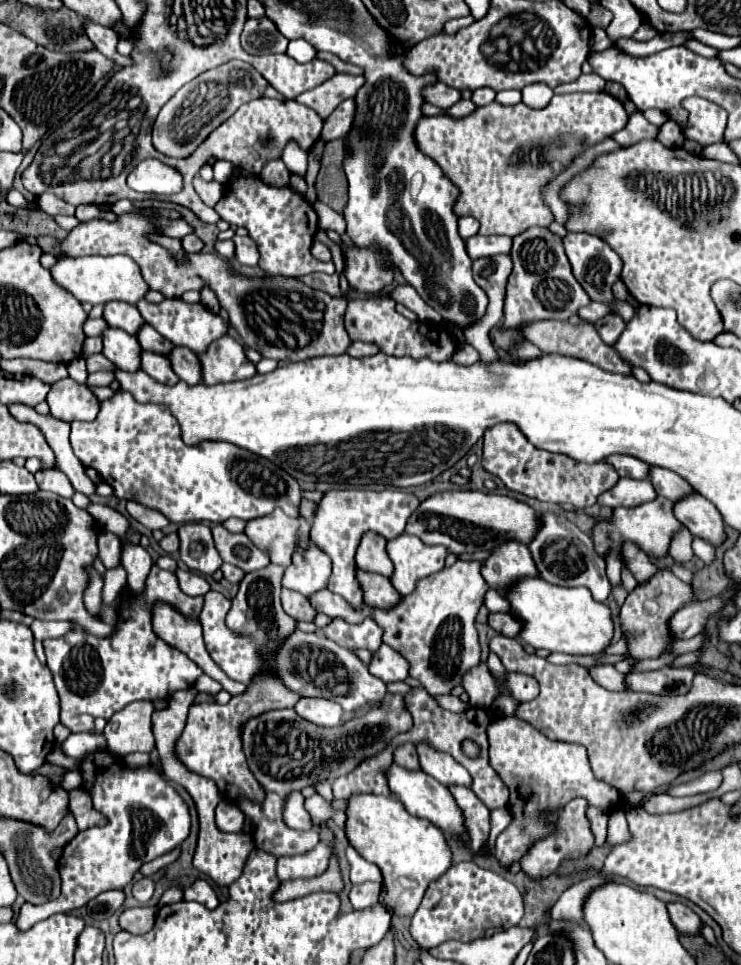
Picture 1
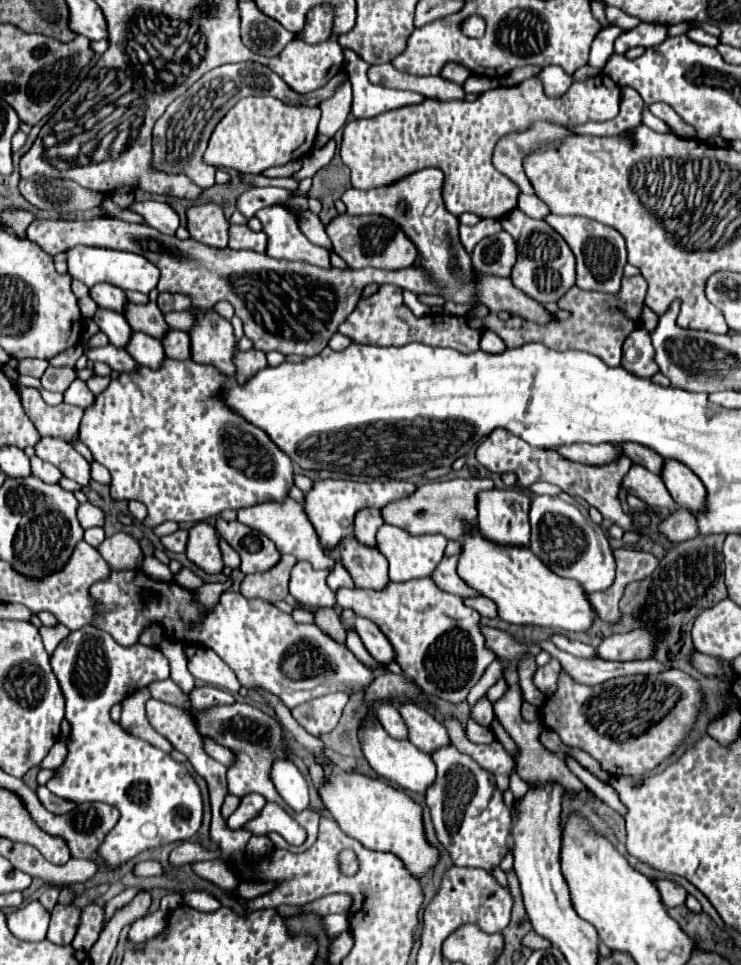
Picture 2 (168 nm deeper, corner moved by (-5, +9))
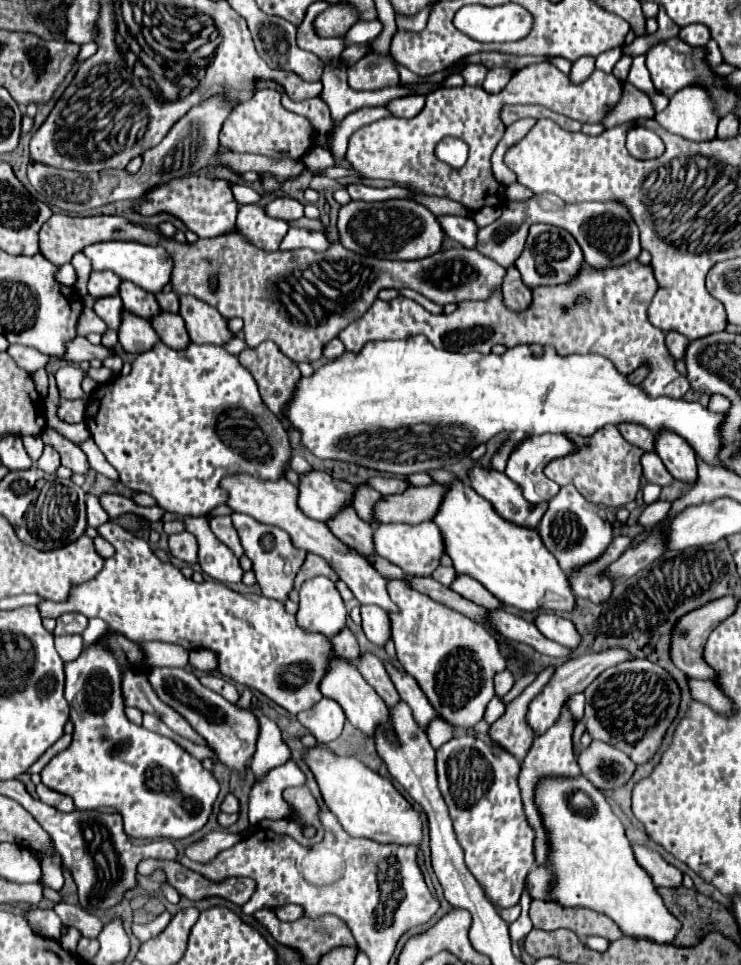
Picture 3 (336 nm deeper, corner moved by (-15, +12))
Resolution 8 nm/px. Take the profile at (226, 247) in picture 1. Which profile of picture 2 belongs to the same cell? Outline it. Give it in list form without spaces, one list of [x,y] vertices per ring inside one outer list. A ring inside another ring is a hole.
[[[198,205],[188,209],[188,231],[192,239],[210,247],[228,247],[228,229],[222,209],[218,205]]]

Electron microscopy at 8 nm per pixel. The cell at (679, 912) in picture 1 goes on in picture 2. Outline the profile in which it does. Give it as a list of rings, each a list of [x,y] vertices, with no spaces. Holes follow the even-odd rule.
[[[660,879],[660,881],[656,881],[656,885],[658,885],[658,891],[660,891],[660,895],[662,895],[662,901],[664,901],[664,905],[666,905],[668,909],[680,907],[680,905],[686,903],[688,893],[686,893],[686,889],[680,887],[678,883],[668,881],[668,879]]]

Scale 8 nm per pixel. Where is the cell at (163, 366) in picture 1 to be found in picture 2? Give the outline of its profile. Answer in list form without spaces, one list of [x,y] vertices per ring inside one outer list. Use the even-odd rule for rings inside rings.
[[[132,333],[130,345],[126,345],[126,351],[144,367],[150,369],[160,369],[162,361],[166,359],[162,341],[154,337],[146,337],[146,333]]]

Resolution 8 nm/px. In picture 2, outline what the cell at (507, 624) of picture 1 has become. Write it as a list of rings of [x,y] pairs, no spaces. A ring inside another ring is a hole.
[[[476,597],[476,599],[464,599],[464,601],[466,605],[472,605],[472,609],[476,609],[482,617],[498,617],[498,607],[488,597]]]

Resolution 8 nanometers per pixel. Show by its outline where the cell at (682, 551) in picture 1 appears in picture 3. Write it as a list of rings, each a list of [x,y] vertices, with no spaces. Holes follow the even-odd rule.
[[[646,452],[642,456],[642,468],[644,468],[644,478],[652,484],[668,486],[672,482],[672,474],[666,470],[662,460],[654,452]]]

